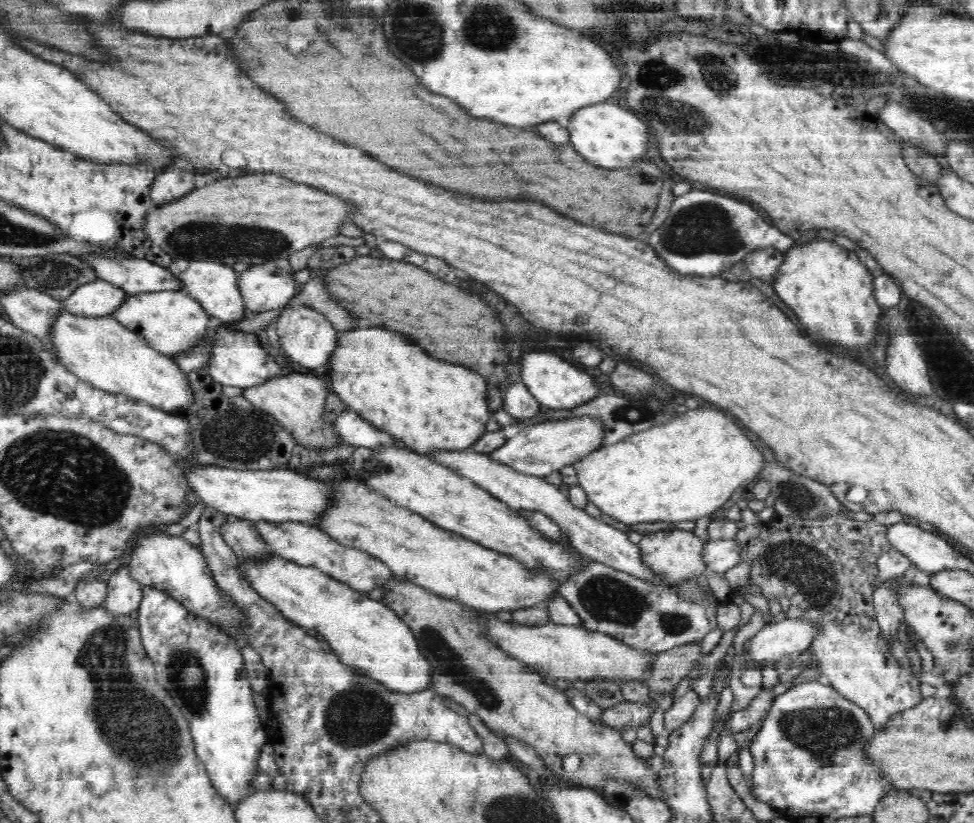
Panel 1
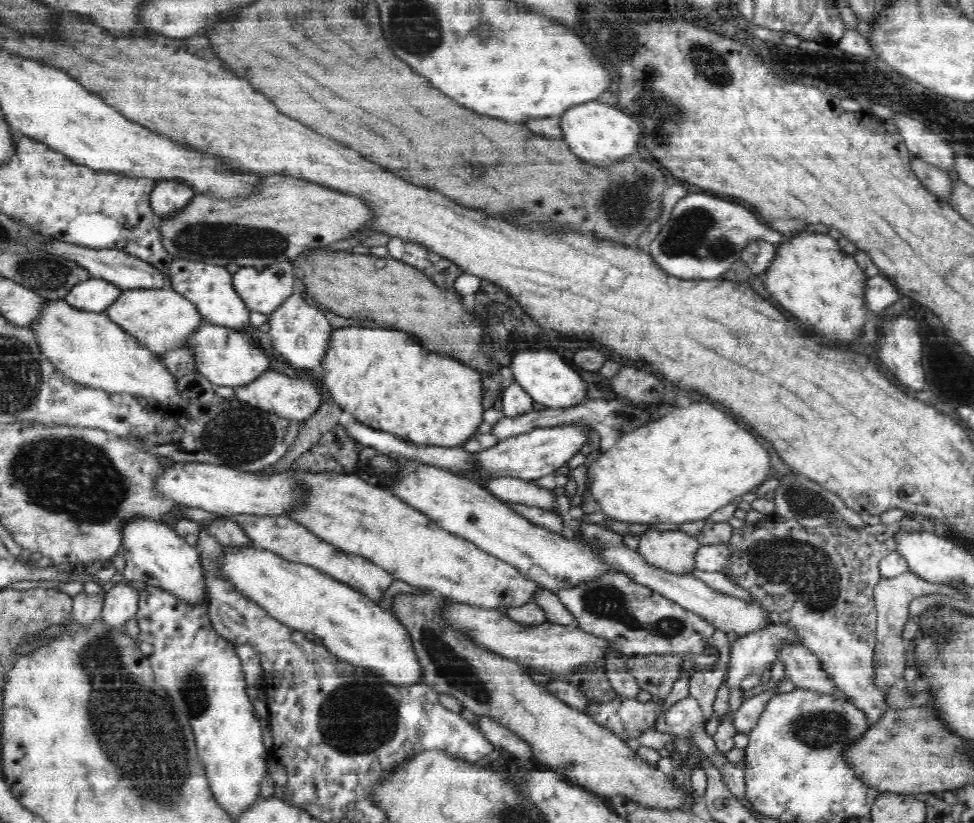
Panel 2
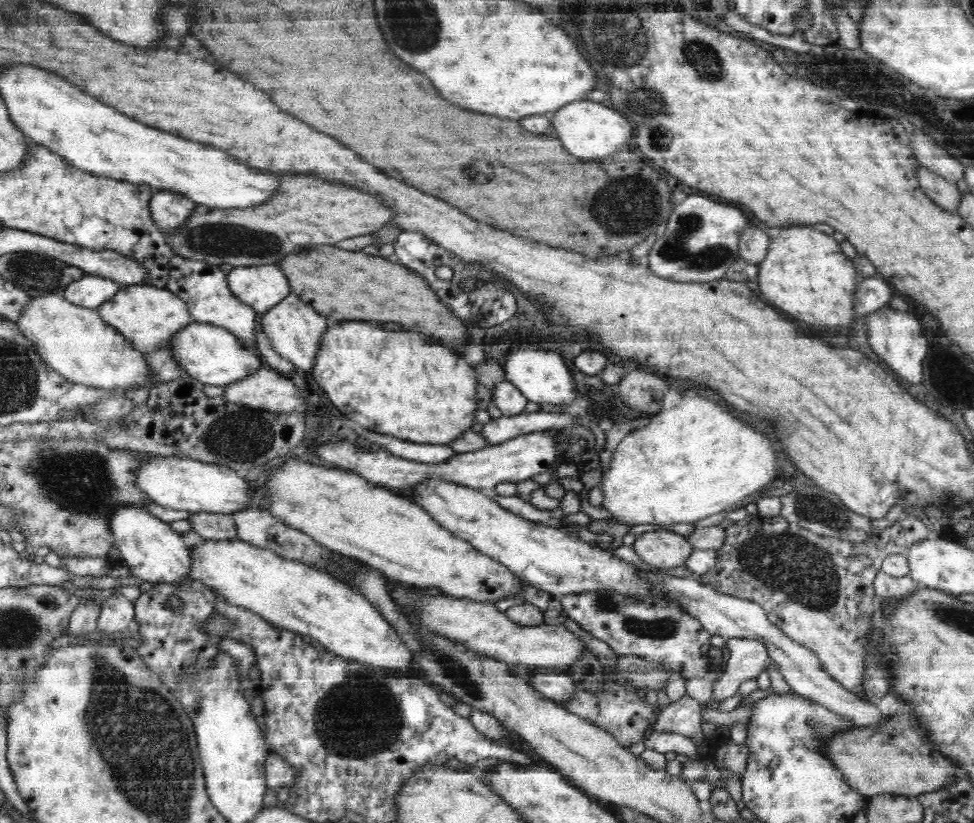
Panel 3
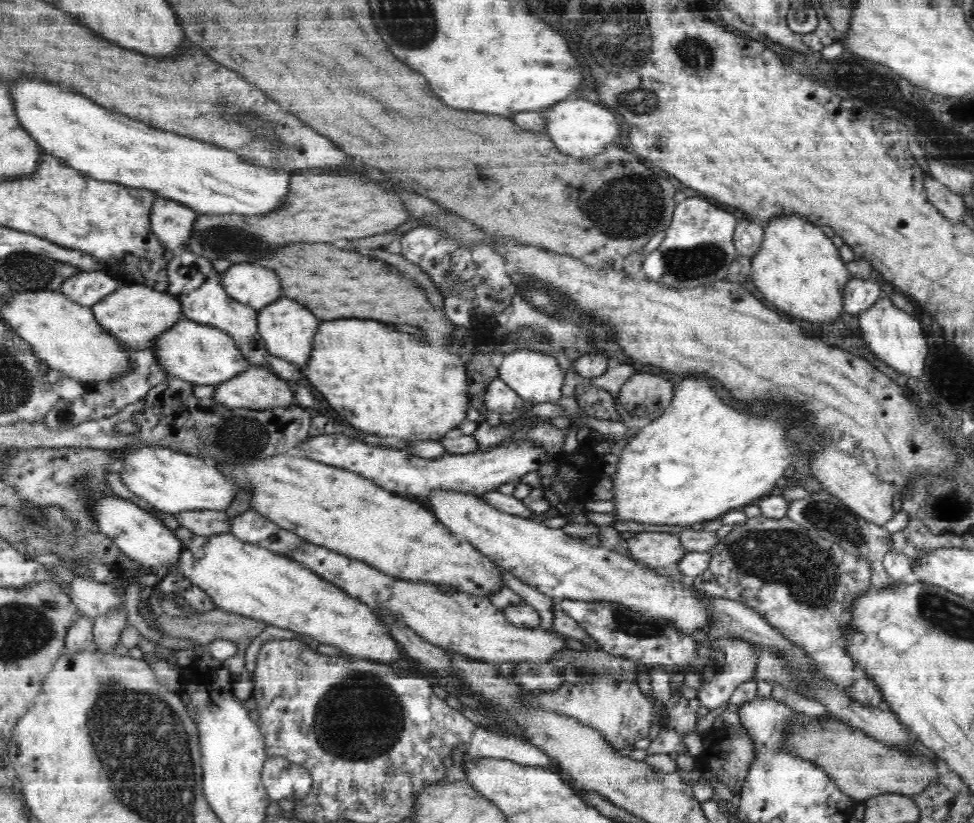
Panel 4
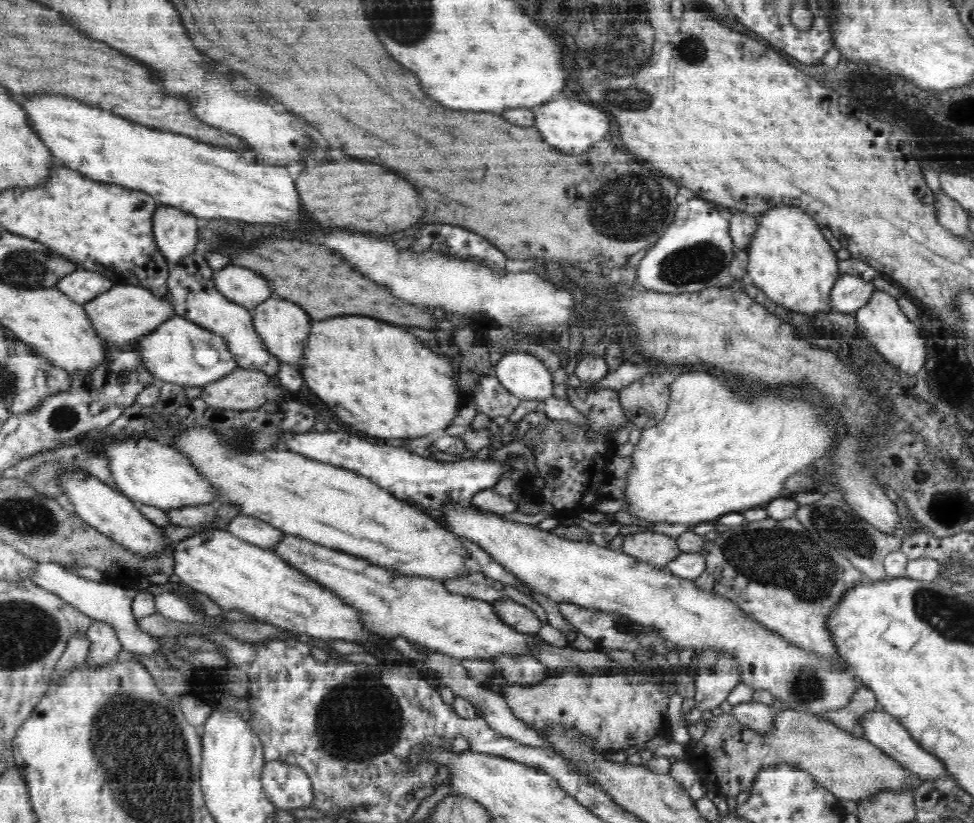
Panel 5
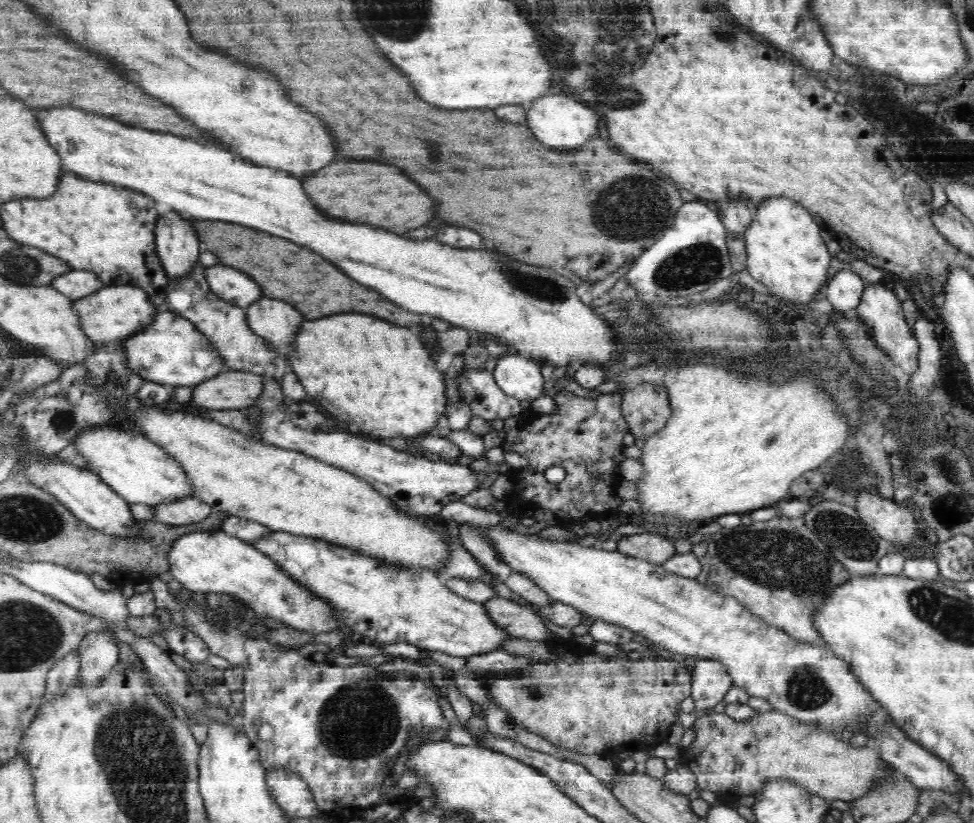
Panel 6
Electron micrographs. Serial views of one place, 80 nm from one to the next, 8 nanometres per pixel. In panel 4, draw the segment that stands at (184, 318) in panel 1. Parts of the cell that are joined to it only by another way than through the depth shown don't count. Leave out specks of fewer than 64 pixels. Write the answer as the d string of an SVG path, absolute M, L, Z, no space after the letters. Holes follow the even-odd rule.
M142 284L120 285L91 309L104 330L118 337L122 347L132 352L152 348L156 340L164 336L164 332L168 332L180 320L184 320L182 303L178 297Z

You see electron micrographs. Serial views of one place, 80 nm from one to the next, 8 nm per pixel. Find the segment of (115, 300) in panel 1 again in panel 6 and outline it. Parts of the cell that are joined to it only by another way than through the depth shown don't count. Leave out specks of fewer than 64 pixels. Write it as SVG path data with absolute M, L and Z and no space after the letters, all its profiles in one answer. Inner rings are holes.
M74 269L54 278L51 286L72 301L94 295L96 291L105 287L95 272Z

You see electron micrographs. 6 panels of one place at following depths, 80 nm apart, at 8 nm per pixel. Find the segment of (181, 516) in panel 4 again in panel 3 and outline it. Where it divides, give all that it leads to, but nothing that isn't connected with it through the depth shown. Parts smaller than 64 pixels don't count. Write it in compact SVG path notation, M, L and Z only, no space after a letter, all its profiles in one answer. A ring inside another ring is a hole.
M200 511L190 516L187 521L193 532L200 535L203 540L238 539L238 529L236 529L233 515Z

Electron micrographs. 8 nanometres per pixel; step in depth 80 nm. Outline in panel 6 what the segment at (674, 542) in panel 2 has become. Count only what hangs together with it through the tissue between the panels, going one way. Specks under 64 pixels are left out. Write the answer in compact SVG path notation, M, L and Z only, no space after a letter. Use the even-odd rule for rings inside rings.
M625 530L625 534L617 541L617 552L656 565L667 563L677 554L674 541L656 533L633 530Z

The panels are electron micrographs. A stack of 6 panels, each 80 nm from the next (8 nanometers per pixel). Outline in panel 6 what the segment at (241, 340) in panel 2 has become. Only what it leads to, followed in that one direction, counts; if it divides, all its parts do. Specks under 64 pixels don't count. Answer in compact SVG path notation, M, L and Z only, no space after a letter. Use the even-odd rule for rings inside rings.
M158 310L156 320L147 328L142 328L131 338L123 340L118 348L128 358L125 365L144 381L156 382L167 387L198 386L208 379L228 370L222 353L212 345L205 333L202 333L183 316L171 310Z

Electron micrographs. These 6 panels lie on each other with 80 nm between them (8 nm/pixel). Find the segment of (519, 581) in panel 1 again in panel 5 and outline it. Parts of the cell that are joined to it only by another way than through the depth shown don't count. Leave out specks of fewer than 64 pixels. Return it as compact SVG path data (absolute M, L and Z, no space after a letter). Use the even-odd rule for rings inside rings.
M190 427L177 432L172 446L187 456L191 463L220 490L218 505L230 504L238 507L239 514L266 522L286 535L294 535L322 546L346 552L365 559L372 565L398 572L402 576L454 578L471 575L466 564L470 562L468 549L456 540L450 530L444 530L430 518L428 512L414 505L405 504L392 493L378 487L369 478L355 471L321 463L286 449L270 449L264 452L244 453L236 451L228 443L222 443L220 435L208 427Z

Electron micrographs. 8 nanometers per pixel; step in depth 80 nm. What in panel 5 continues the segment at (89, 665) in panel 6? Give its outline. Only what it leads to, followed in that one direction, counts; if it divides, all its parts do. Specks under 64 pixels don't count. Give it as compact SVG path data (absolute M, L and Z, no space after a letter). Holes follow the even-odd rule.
M102 620L96 621L85 634L89 640L87 664L100 667L108 663L113 664L123 649L116 635L115 626L108 625Z

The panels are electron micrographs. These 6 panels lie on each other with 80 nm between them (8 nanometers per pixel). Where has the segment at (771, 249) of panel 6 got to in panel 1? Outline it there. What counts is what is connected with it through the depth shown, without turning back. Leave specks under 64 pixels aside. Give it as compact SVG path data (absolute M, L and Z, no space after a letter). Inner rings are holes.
M810 240L800 246L794 245L783 255L783 263L771 285L778 298L796 313L810 339L827 347L836 344L844 348L864 348L872 342L872 338L876 338L876 322L882 316L882 306L879 306L874 294L874 276L854 252L844 250L832 240Z

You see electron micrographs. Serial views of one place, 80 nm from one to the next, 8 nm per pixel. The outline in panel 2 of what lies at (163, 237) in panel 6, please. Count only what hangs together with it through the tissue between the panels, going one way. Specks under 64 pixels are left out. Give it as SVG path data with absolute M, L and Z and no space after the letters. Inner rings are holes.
M166 177L165 180L156 181L149 201L153 213L160 220L183 207L194 196L194 187L186 179Z

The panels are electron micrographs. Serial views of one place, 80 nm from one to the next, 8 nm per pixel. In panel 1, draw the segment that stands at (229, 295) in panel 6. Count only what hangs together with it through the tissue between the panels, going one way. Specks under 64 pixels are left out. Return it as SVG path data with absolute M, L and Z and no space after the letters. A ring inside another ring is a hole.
M288 259L252 265L239 274L239 291L245 308L254 312L276 310L298 292Z

